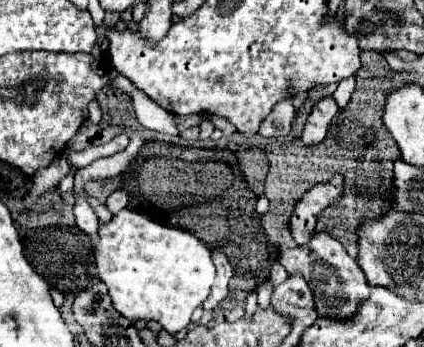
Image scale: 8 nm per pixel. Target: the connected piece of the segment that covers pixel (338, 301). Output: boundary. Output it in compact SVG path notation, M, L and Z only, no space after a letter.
M315 232L315 236L307 246L283 250L279 262L285 266L289 274L293 270L301 270L303 278L307 278L307 284L311 286L311 292L315 296L315 310L321 318L349 320L359 312L359 306L369 298L367 294L371 290L361 266L347 254L341 242L337 242L325 232Z

